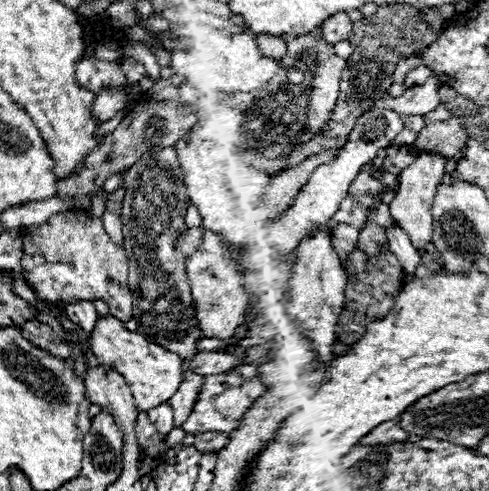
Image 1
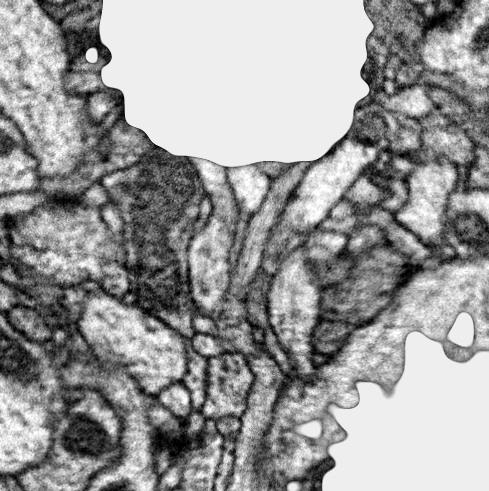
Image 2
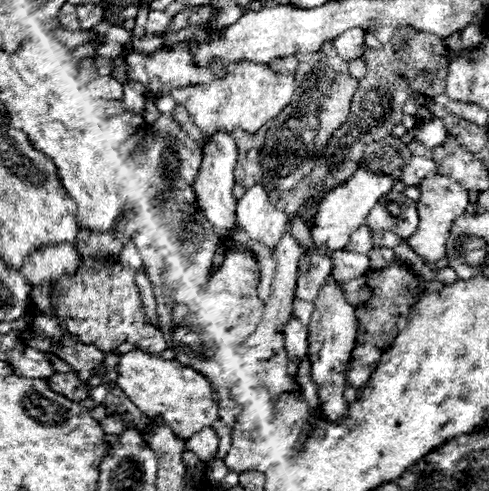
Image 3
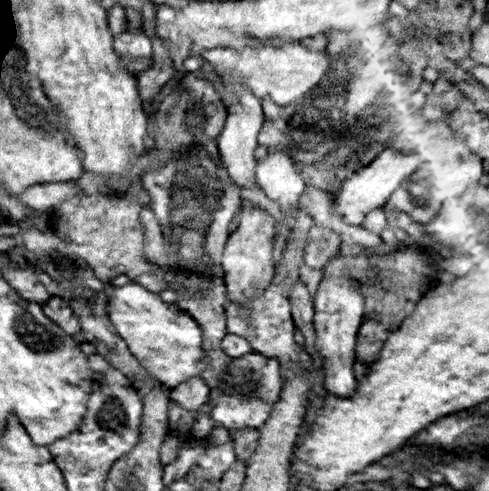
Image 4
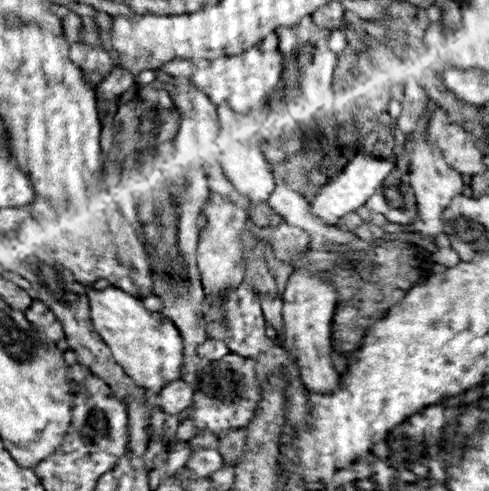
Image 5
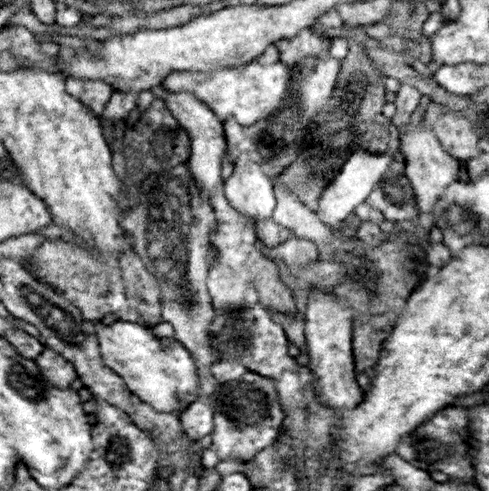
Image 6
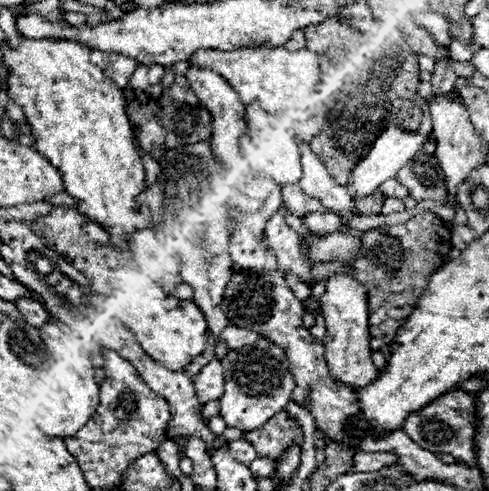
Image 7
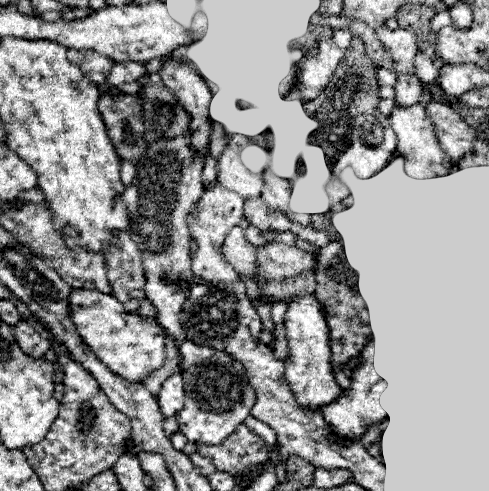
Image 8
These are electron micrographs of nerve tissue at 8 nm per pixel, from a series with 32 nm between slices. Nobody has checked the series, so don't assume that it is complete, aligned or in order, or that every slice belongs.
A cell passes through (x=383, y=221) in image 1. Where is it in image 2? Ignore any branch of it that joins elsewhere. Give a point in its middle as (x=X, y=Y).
(x=375, y=217)

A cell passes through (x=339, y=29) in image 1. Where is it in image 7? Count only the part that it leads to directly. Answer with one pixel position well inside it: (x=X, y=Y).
(x=359, y=9)

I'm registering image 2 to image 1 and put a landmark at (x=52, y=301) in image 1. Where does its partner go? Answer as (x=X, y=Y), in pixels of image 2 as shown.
(x=41, y=287)

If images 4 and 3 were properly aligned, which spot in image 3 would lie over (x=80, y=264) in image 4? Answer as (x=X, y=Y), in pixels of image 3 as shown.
(x=82, y=339)

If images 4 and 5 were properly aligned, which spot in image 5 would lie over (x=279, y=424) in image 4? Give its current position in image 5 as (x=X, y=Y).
(x=263, y=423)

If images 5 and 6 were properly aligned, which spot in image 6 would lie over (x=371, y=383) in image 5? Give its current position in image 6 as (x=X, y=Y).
(x=390, y=392)

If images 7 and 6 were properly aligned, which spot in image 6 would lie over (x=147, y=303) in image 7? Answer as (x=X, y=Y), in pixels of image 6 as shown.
(x=132, y=346)

